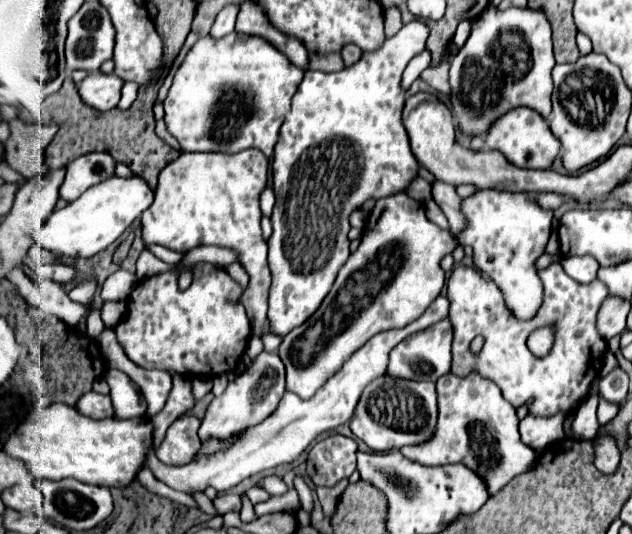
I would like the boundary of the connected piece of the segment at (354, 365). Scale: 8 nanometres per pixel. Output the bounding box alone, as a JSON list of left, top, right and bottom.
[148,296,450,494]

